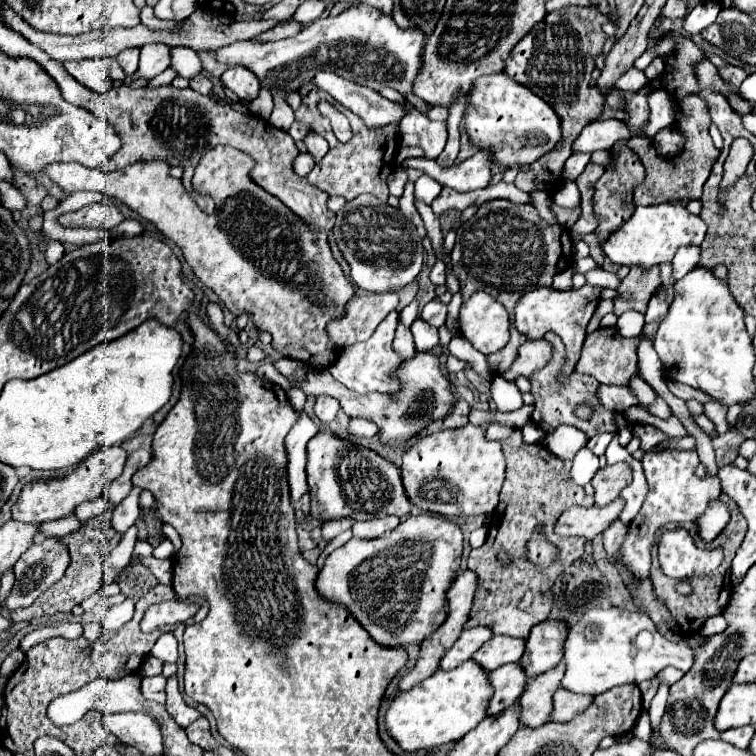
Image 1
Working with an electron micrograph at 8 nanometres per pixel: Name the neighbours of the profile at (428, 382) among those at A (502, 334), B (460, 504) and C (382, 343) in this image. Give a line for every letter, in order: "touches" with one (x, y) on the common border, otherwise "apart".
A: apart
B: touches (409, 442)
C: touches (371, 392)

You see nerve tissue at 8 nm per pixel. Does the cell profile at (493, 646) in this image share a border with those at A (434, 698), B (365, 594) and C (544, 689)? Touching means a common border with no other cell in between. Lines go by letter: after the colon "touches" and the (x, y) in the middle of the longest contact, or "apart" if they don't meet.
A: touches (480, 665)
B: apart
C: apart

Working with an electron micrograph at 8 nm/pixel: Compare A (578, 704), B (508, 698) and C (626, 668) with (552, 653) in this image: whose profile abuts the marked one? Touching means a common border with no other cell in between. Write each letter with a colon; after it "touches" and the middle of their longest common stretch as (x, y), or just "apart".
A: apart
B: touches (524, 669)
C: touches (564, 642)

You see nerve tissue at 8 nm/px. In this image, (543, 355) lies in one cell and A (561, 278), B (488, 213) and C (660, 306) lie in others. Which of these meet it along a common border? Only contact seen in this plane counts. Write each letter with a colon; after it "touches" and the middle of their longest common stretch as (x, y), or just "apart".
A: apart
B: touches (515, 358)
C: apart

